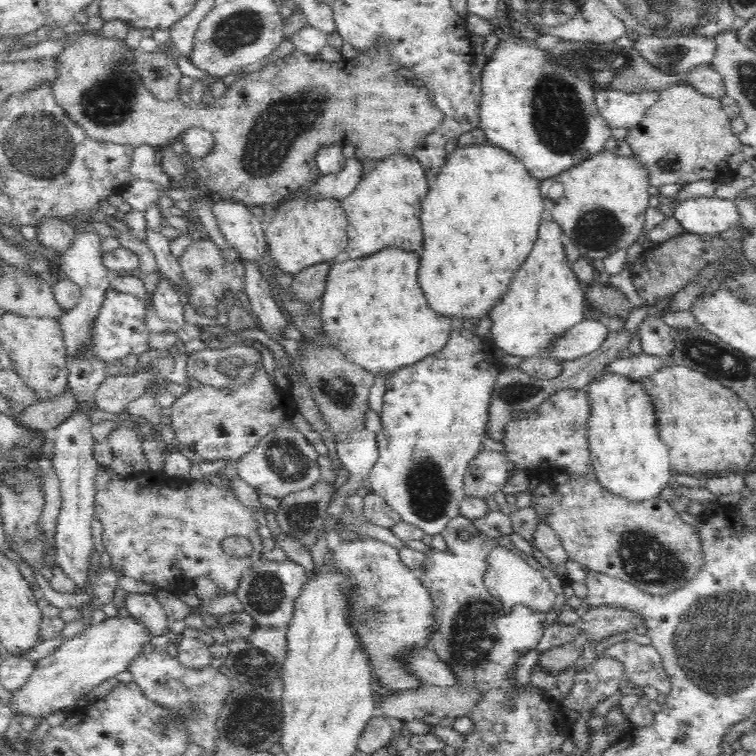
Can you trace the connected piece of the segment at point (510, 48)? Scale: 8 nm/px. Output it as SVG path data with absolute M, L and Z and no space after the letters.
M508 35L507 39L498 44L495 53L485 64L481 82L478 120L487 144L502 148L522 161L534 179L542 182L557 177L575 164L584 163L586 159L592 159L607 150L611 128L598 112L592 85L578 79L566 69L556 69L554 65L550 65L546 61L546 50L534 45L534 40Z

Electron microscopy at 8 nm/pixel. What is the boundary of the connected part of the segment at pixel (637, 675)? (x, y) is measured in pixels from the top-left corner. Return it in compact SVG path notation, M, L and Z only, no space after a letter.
M626 639L606 648L602 656L622 663L624 679L636 690L651 686L658 694L670 694L671 682L666 674L662 655L652 643L642 645Z

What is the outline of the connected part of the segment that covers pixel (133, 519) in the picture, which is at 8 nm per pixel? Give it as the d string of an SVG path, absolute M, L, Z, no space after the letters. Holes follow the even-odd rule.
M97 464L95 466L94 502L92 503L94 503L95 518L99 520L103 528L101 539L105 550L110 556L112 571L118 575L118 578L120 576L128 576L128 578L132 578L132 580L138 580L138 582L144 582L144 584L152 584L156 590L167 590L177 596L188 590L190 586L192 586L194 578L198 578L198 576L209 576L212 580L220 582L221 587L226 593L233 591L236 592L243 573L253 567L253 565L257 564L258 560L264 553L262 550L263 538L260 537L258 531L256 531L256 526L260 520L258 517L255 517L246 506L244 506L243 502L236 497L232 490L217 487L216 485L212 485L210 482L190 482L190 476L188 476L188 480L184 480L182 484L186 484L186 486L182 486L180 494L174 494L174 492L170 492L170 488L166 488L164 482L154 482L154 484L148 484L148 486L140 486L140 484L138 484L134 478L130 478L130 476L128 476L128 478L122 476L122 480L120 480L120 474L110 468L109 465ZM230 537L247 538L252 543L253 550L245 555L226 552L225 549L222 549L222 545L225 540Z

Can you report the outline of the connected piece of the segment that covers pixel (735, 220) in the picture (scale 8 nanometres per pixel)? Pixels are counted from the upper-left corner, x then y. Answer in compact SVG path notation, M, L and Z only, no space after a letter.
M706 194L679 202L675 206L674 216L684 232L696 235L717 235L744 224L735 200Z

